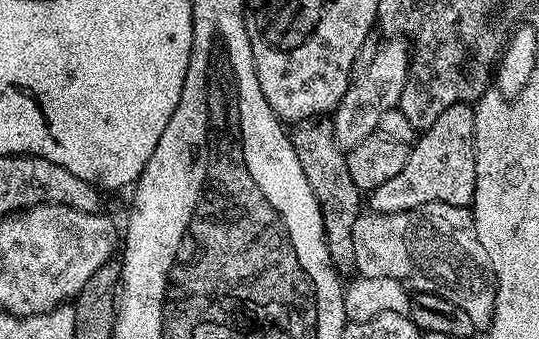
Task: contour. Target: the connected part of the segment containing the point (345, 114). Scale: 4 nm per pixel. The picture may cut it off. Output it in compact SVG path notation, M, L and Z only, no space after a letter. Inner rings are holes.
M387 39L383 46L371 57L371 62L363 69L363 74L352 80L351 86L339 100L331 117L335 128L335 137L340 147L346 151L357 147L361 139L372 136L381 123L381 115L385 111L396 108L401 99L401 91L405 87L407 72L411 66L411 51L408 42L403 39Z

